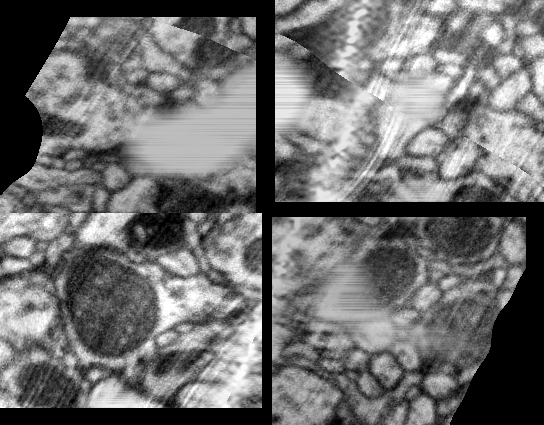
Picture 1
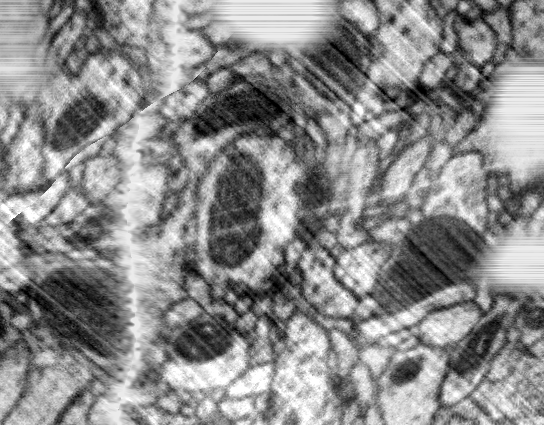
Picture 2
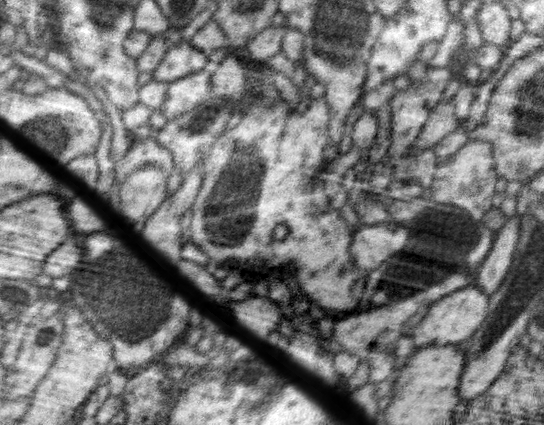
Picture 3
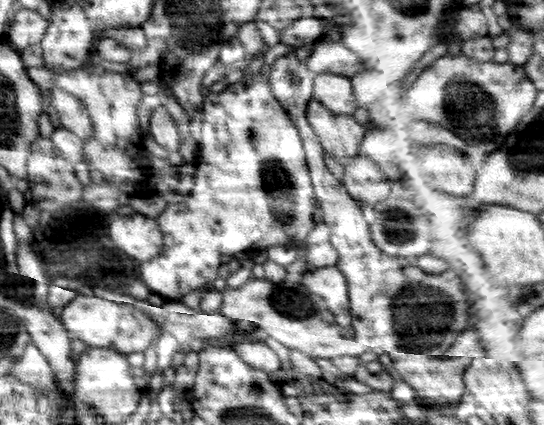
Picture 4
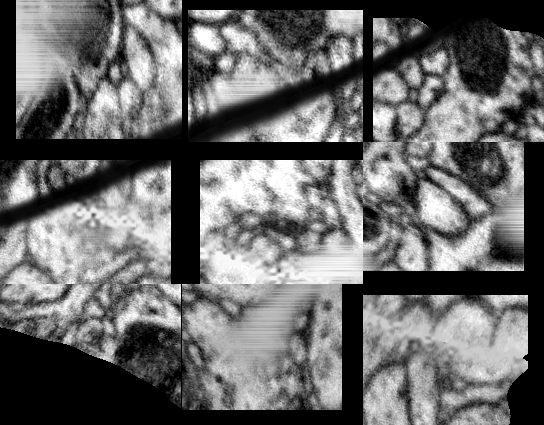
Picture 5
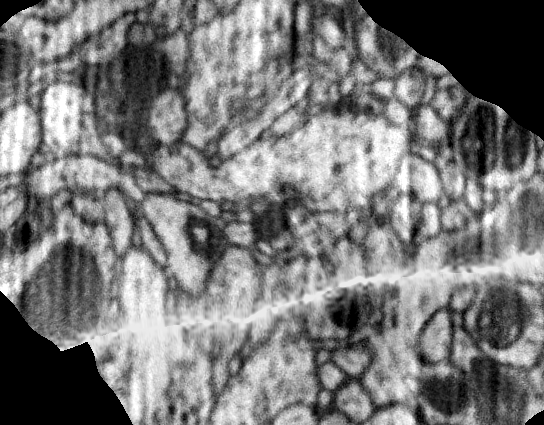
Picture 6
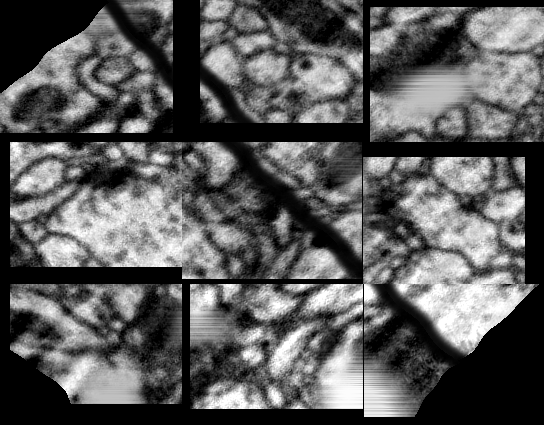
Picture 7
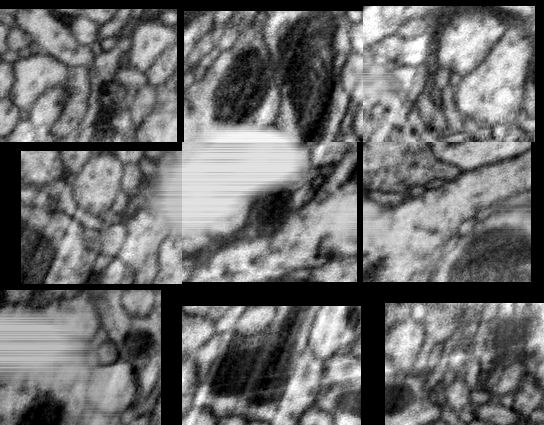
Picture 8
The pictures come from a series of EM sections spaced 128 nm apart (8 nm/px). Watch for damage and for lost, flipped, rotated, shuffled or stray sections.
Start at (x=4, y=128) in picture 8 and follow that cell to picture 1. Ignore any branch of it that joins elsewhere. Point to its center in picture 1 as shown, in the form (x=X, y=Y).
(x=374, y=336)

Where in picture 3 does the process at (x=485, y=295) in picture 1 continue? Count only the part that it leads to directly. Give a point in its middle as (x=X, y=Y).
(x=246, y=4)

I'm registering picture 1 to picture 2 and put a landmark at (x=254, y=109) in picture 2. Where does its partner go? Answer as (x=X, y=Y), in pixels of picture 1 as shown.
(x=378, y=279)

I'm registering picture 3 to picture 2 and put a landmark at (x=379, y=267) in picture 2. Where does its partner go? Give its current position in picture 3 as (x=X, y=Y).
(x=387, y=252)

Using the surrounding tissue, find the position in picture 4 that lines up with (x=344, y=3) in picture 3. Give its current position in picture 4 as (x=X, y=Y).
(x=185, y=6)

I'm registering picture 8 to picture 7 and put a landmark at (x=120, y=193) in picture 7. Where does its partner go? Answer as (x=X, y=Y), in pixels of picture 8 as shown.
(x=16, y=383)

